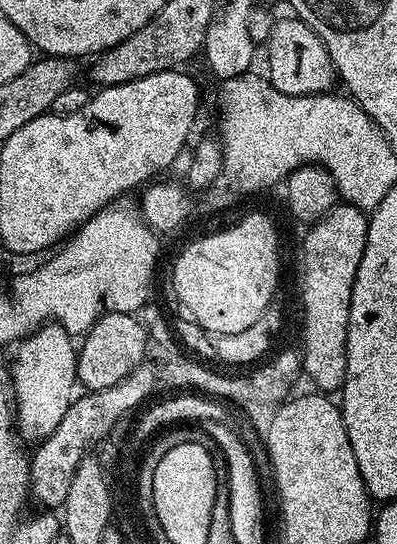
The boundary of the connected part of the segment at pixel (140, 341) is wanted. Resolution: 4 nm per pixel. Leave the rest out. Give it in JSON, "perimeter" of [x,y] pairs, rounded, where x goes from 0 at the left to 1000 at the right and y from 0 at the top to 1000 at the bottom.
{"perimeter":[[[254,575],[242,594],[209,616],[191,654],[191,693],[214,719],[254,717],[297,706],[365,664],[363,649],[378,642],[373,612],[343,577]]]}

